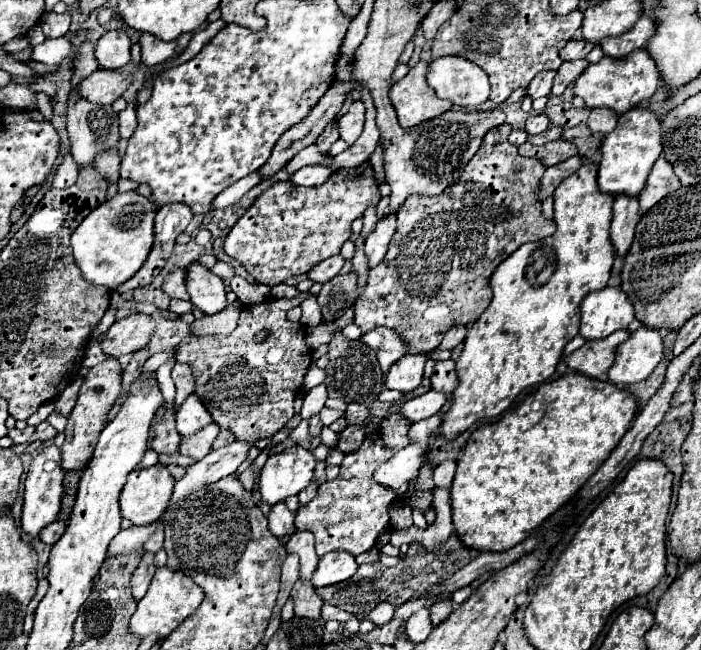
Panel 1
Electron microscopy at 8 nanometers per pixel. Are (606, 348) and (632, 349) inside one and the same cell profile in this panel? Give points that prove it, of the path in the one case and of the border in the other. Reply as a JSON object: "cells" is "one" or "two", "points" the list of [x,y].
{"cells":"two","points":[[605,376],[612,363],[614,363],[618,345],[628,340],[630,332]]}

